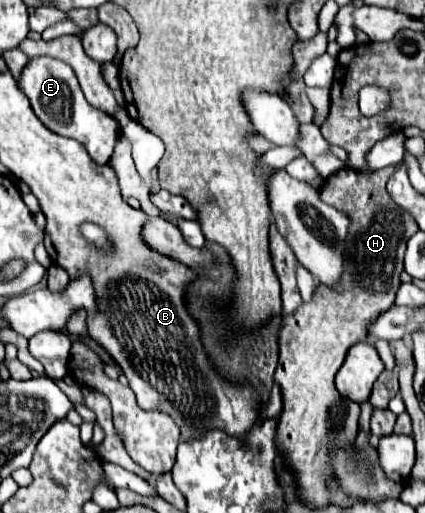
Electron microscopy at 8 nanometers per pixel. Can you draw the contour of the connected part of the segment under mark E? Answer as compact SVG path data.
M33 57L23 67L17 85L27 95L35 115L41 119L41 123L47 129L51 129L63 137L71 137L71 139L79 141L95 163L105 165L109 161L109 157L115 149L115 141L119 137L119 123L111 115L107 115L87 103L75 73L67 63L53 59L53 57Z

